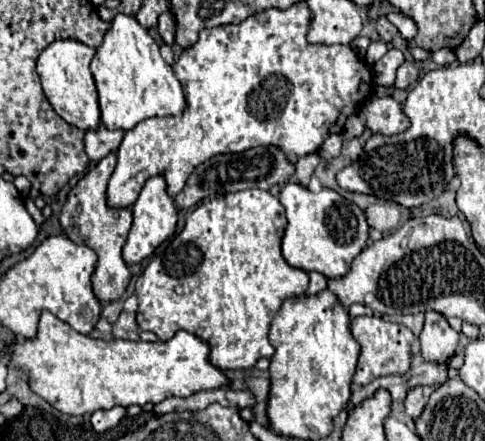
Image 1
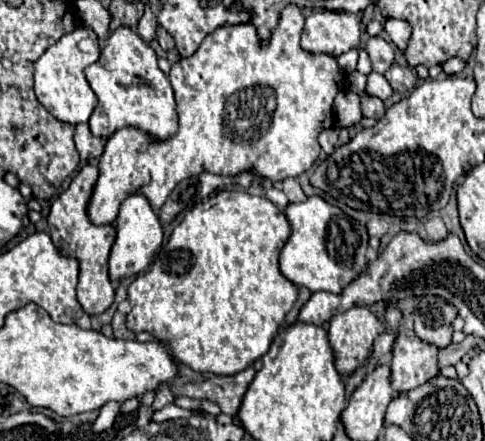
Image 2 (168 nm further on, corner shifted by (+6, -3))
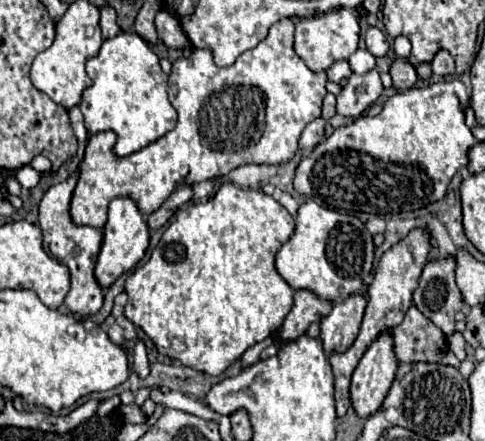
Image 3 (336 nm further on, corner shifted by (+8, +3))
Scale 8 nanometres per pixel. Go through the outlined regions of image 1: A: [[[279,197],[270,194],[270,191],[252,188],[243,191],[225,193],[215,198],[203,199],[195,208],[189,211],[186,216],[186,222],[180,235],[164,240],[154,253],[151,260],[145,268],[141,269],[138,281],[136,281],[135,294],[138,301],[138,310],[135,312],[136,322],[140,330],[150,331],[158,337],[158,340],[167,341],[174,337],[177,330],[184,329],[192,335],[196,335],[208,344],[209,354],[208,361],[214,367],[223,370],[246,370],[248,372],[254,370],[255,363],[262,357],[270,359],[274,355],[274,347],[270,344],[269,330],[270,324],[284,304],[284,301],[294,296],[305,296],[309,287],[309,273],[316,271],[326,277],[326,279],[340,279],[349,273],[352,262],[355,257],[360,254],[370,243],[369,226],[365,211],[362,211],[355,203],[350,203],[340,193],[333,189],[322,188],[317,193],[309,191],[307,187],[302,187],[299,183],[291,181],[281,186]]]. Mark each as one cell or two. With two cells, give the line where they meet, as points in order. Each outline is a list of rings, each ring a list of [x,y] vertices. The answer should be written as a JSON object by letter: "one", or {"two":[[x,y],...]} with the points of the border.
{"A":{"two":[[278,197],[287,221],[281,236],[281,255],[291,266],[301,268],[308,274]]}}

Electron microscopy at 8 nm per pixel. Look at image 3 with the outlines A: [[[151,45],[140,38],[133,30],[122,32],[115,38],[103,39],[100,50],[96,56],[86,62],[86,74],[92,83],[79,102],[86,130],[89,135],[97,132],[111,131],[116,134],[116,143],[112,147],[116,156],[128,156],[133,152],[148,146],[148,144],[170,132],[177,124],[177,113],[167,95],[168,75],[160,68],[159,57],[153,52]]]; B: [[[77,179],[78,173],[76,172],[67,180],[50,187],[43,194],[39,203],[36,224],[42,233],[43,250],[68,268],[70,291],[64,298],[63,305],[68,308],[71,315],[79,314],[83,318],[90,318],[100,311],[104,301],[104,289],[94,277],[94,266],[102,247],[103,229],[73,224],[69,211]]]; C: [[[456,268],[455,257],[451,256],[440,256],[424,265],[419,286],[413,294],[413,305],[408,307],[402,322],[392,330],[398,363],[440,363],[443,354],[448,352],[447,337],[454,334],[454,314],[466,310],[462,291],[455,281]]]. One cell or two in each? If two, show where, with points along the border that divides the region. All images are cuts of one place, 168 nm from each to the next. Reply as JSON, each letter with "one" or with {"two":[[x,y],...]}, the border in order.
{"A":"one","B":"one","C":{"two":[[413,305],[430,320],[447,336]]}}

